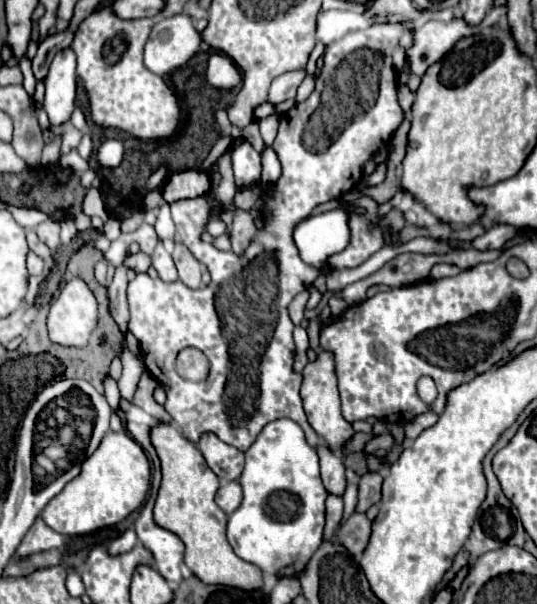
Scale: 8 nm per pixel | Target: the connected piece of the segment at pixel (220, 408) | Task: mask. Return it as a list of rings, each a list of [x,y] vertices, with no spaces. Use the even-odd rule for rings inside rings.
[[[373,23],[365,31],[353,31],[347,33],[343,39],[335,41],[325,49],[323,59],[331,59],[317,77],[315,91],[301,103],[293,107],[293,111],[287,113],[287,117],[279,117],[279,133],[275,137],[273,149],[281,159],[283,173],[277,179],[277,183],[271,187],[271,193],[263,197],[263,227],[255,233],[251,245],[245,249],[245,253],[237,259],[235,269],[229,269],[229,253],[217,251],[213,245],[205,243],[201,235],[205,233],[205,225],[211,219],[211,213],[219,209],[219,201],[215,199],[215,187],[220,182],[218,164],[209,169],[211,177],[211,191],[207,191],[201,197],[193,199],[179,199],[171,203],[173,221],[177,225],[179,239],[189,247],[191,253],[199,253],[199,259],[209,267],[211,283],[203,289],[189,289],[185,283],[165,283],[161,279],[151,279],[147,273],[137,273],[133,281],[129,281],[127,287],[127,301],[129,301],[129,331],[139,339],[141,353],[145,355],[143,361],[149,369],[149,373],[165,385],[167,389],[167,403],[165,411],[173,417],[175,423],[179,423],[185,431],[185,437],[199,441],[199,437],[205,431],[213,431],[221,441],[237,447],[239,451],[247,451],[261,429],[281,417],[293,419],[297,425],[301,425],[305,439],[311,447],[317,447],[321,443],[319,435],[313,431],[313,427],[307,423],[299,387],[301,387],[301,375],[293,373],[293,359],[295,359],[295,343],[293,343],[293,323],[287,313],[287,305],[291,299],[307,289],[307,285],[313,285],[313,281],[319,277],[319,269],[303,263],[299,257],[299,251],[295,247],[295,241],[291,239],[293,229],[305,221],[313,207],[339,199],[341,195],[349,193],[355,185],[363,179],[363,163],[369,161],[379,149],[383,149],[389,143],[389,137],[403,121],[403,111],[397,103],[395,95],[395,69],[391,63],[391,53],[395,45],[399,43],[401,35],[405,33],[405,27],[401,23]],[[185,347],[197,347],[205,353],[205,357],[211,363],[209,377],[205,381],[187,381],[179,377],[175,371],[175,357]]]

